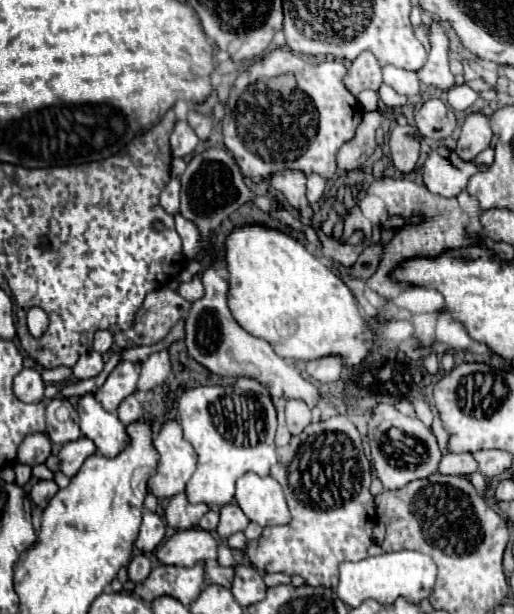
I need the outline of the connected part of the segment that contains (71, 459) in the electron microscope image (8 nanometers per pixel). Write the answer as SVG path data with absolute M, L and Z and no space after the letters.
M82 436L74 442L66 442L60 452L58 452L58 460L60 460L60 470L68 476L68 478L74 478L80 470L80 466L84 464L84 460L88 456L92 456L96 452L96 446L90 438Z

